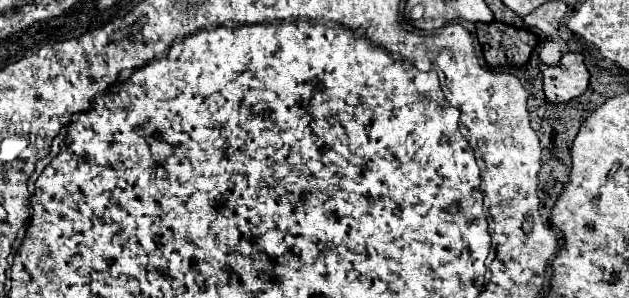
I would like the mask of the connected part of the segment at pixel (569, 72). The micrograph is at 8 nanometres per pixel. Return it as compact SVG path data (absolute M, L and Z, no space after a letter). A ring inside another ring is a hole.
M568 52L562 56L558 66L540 64L540 72L544 76L544 94L548 102L554 98L562 98L560 102L568 102L588 88L588 70L584 66L584 58L578 52Z

